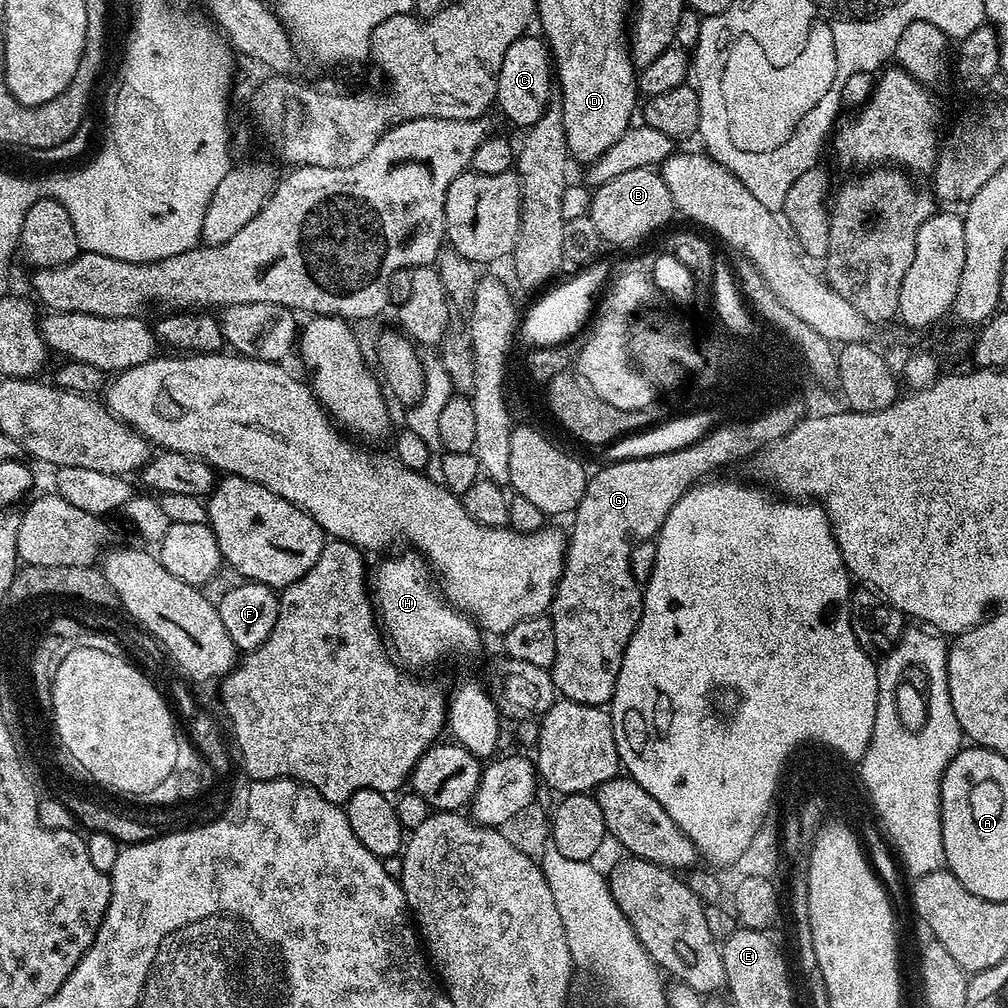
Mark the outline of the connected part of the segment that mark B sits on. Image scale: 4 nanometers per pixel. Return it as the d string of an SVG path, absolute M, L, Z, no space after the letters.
M639 168L618 174L610 182L599 185L592 193L591 218L605 245L617 244L624 248L636 244L643 236L656 232L674 216L670 190L656 168Z

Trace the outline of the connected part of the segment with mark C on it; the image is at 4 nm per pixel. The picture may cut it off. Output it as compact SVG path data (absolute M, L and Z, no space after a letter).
M525 34L510 42L510 50L502 58L502 70L498 74L496 91L497 109L504 111L504 116L520 130L526 130L548 109L548 101L554 96L554 61L547 43L539 35Z

